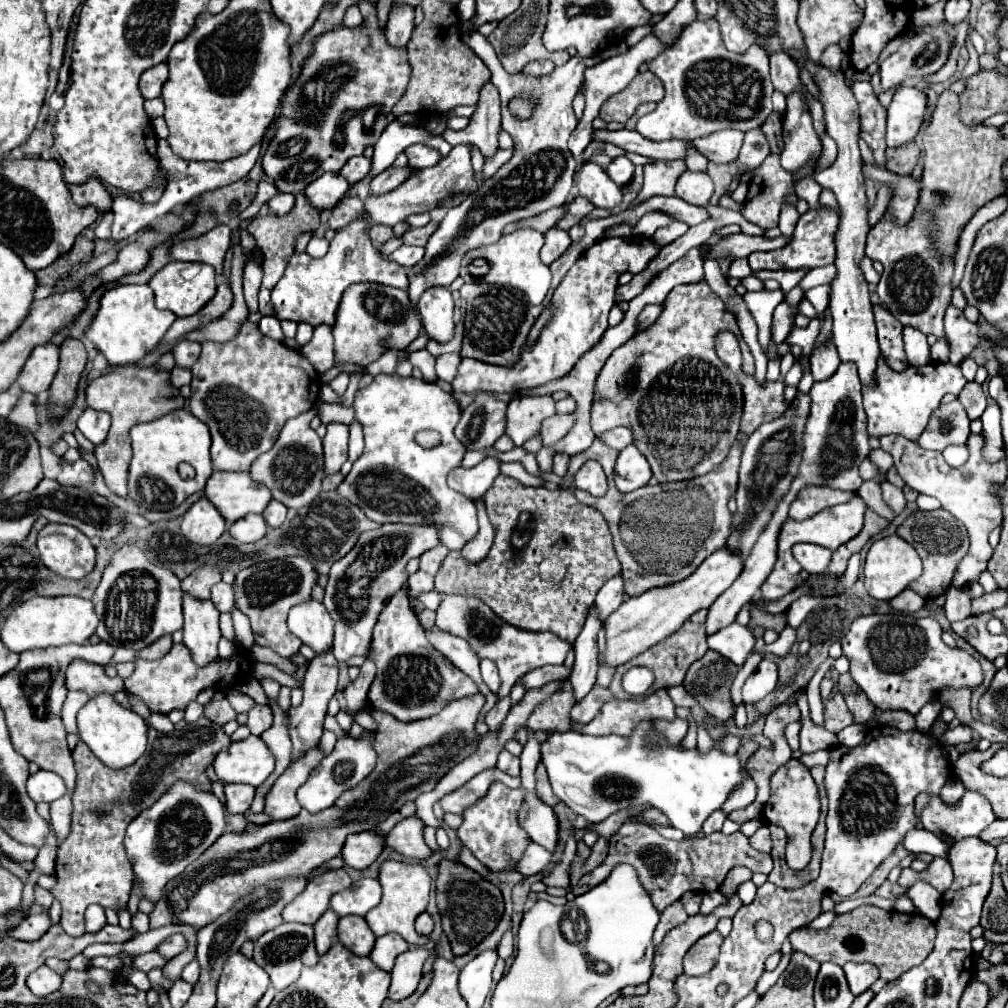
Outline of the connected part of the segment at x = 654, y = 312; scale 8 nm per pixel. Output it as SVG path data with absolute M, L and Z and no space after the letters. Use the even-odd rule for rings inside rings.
M646 306L638 316L638 330L646 330L648 326L652 326L654 320L660 316L660 310L660 306Z

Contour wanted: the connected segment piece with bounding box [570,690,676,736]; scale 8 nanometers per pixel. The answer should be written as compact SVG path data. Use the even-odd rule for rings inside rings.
M656 690L646 700L618 700L612 698L602 706L598 716L588 722L570 722L572 730L578 730L582 734L592 736L604 736L604 734L618 734L618 736L630 736L634 732L634 724L640 724L642 720L674 720L676 718L676 706L672 698L668 696L668 690Z

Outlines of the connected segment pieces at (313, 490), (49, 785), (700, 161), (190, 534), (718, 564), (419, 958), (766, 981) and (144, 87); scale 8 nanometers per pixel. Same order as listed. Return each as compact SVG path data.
M308 410L288 420L278 440L274 442L274 446L268 452L264 452L250 468L254 482L266 484L272 496L282 504L286 504L288 508L304 508L306 504L312 504L318 498L318 492L322 490L322 478L324 478L322 440L310 428L312 416L314 416L314 410Z
M38 770L28 778L28 794L34 802L54 802L66 794L66 784L56 772Z
M694 150L694 152L690 152L690 156L686 156L686 166L688 166L688 170L706 170L708 160Z
M200 498L182 516L180 530L192 544L210 546L222 536L222 532L226 530L226 522L206 498Z
M726 548L714 552L708 556L694 574L690 574L682 582L650 588L650 592L644 592L636 598L628 598L616 612L608 616L604 622L606 628L606 652L600 654L600 662L606 662L610 666L620 666L638 654L646 652L654 644L666 640L672 636L694 612L708 608L726 588L732 586L732 582L742 572L742 562L738 556L730 554Z
M410 948L396 958L396 964L392 968L392 984L388 990L390 1000L404 1000L416 990L424 960L428 956L430 952L426 948Z
M792 950L789 954L783 955L778 967L774 971L770 973L765 971L762 974L755 990L760 996L764 995L777 982L780 975L784 972L784 970L786 970L793 953L794 950Z
M164 62L150 68L150 70L146 70L146 72L142 72L142 76L140 76L140 92L142 92L142 96L144 98L158 98L166 78L168 78L168 66Z

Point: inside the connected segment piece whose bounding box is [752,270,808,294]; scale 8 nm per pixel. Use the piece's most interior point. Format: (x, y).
(787, 280)

